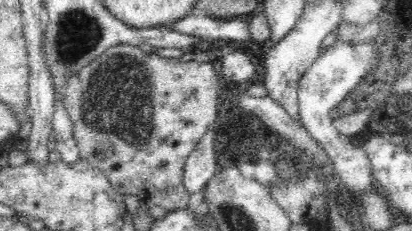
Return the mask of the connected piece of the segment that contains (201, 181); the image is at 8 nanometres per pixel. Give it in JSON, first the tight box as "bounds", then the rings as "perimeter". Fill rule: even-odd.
{"bounds":[182,126,217,194],"perimeter":[[[212,126],[205,132],[185,162],[182,183],[190,194],[203,189],[207,182],[216,175],[217,155],[214,143],[215,136]]]}

